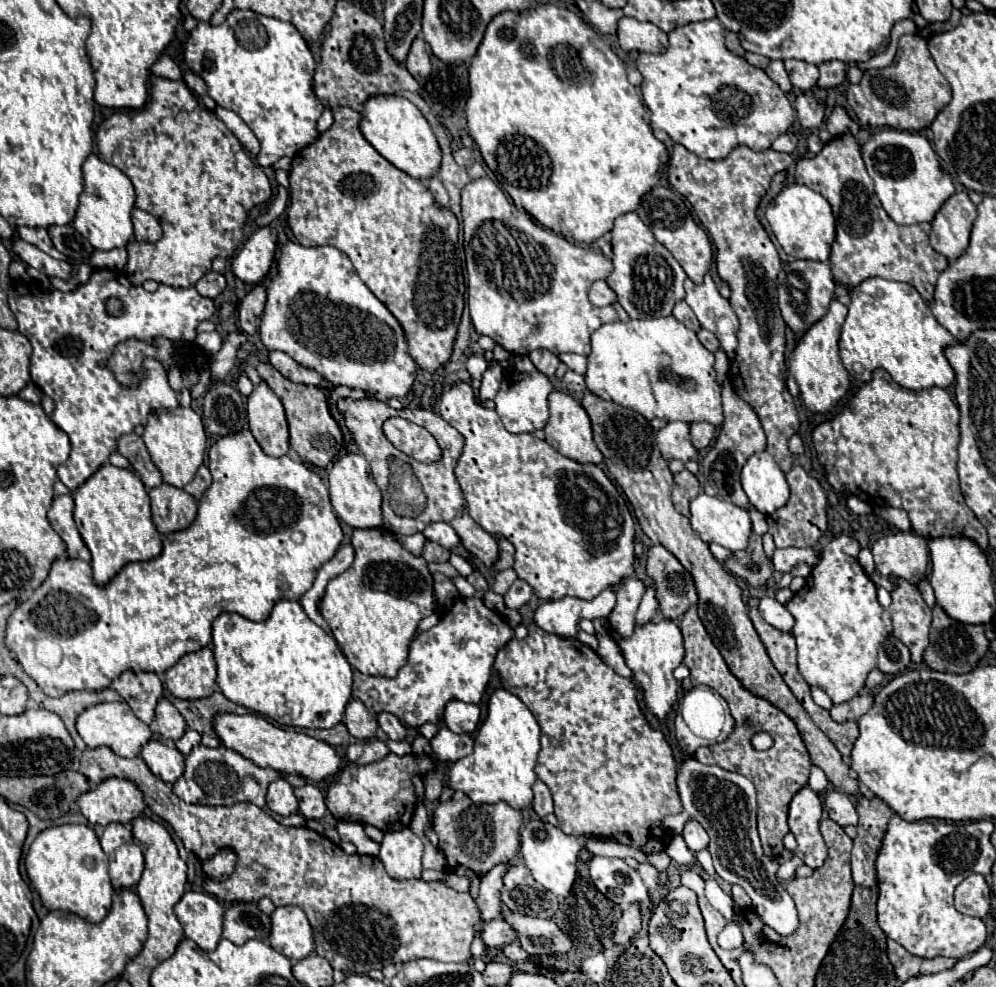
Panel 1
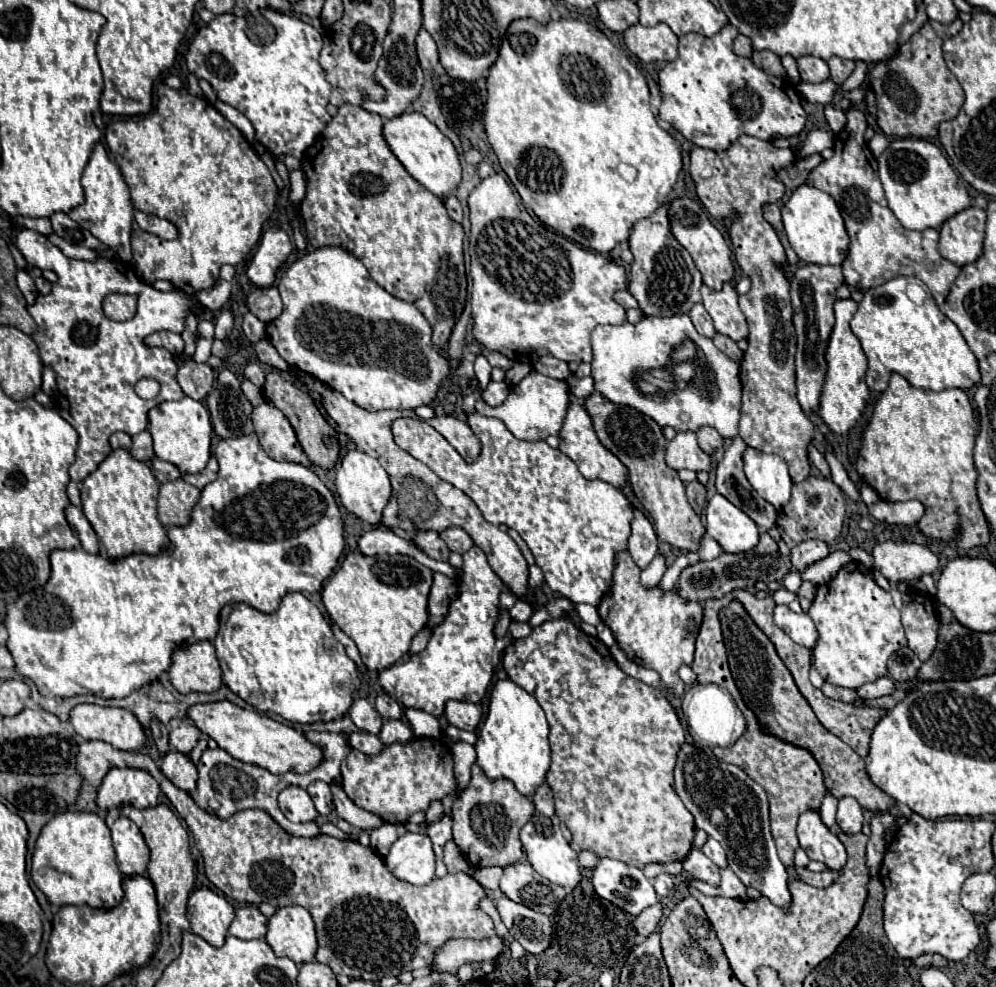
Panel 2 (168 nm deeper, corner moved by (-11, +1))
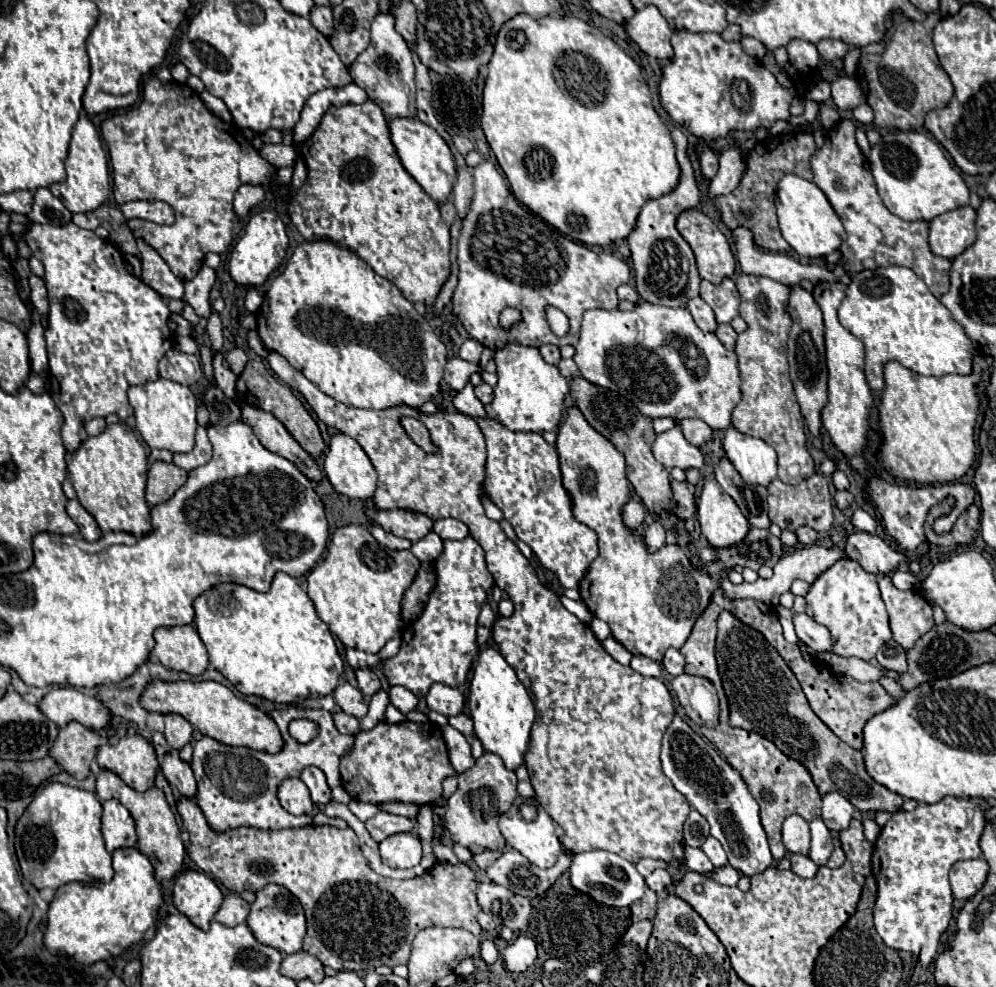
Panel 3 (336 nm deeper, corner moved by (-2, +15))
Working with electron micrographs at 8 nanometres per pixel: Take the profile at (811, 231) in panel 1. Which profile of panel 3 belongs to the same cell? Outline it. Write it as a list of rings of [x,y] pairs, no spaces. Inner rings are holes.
[[[786,174],[778,182],[778,196],[776,196],[776,208],[778,208],[778,220],[780,220],[780,232],[784,240],[806,258],[822,258],[834,250],[840,248],[844,242],[844,226],[840,218],[836,216],[832,204],[828,202],[826,194],[810,180],[800,178],[796,174]]]

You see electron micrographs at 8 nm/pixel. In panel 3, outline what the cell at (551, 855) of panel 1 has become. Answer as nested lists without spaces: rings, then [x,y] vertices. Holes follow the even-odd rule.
[[[518,796],[512,808],[500,816],[500,832],[506,842],[532,864],[538,868],[552,868],[562,854],[562,846],[554,834],[554,820],[538,804],[534,804],[538,810],[536,818],[530,822],[524,820],[520,810],[524,804],[526,798]]]

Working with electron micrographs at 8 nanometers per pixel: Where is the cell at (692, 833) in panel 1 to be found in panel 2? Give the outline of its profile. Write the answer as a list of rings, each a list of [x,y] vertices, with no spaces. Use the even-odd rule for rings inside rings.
[[[709,838],[709,840],[705,842],[705,846],[703,846],[703,854],[705,854],[709,860],[713,860],[713,862],[715,862],[719,868],[725,868],[725,866],[727,866],[725,850],[721,848],[721,844],[719,844],[717,840]]]

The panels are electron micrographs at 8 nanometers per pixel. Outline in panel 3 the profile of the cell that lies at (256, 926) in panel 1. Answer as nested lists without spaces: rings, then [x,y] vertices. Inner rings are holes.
[[[228,894],[214,918],[224,926],[236,926],[246,922],[248,912],[250,912],[250,904],[244,898],[240,898],[238,894]]]

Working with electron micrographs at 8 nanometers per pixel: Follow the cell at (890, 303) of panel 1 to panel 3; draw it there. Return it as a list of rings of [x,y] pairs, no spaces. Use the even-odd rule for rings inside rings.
[[[886,266],[876,270],[864,270],[852,276],[852,282],[846,290],[846,298],[838,308],[838,318],[844,328],[848,328],[858,340],[862,340],[866,348],[866,380],[872,390],[884,388],[882,368],[886,362],[896,360],[908,370],[922,376],[946,376],[946,374],[970,374],[972,372],[972,344],[966,338],[964,330],[956,320],[952,320],[948,308],[944,308],[938,298],[926,288],[924,280],[904,266]]]

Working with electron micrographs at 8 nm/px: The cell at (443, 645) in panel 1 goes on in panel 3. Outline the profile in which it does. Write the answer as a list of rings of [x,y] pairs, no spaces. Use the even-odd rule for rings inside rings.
[[[466,536],[460,542],[446,540],[442,556],[434,562],[434,570],[436,586],[430,592],[430,600],[422,616],[402,634],[400,652],[382,662],[382,672],[388,684],[404,686],[418,698],[426,696],[434,682],[442,682],[452,688],[466,684],[472,662],[480,652],[476,642],[480,606],[488,598],[486,590],[494,586],[492,574],[486,568],[484,550],[472,536]]]

